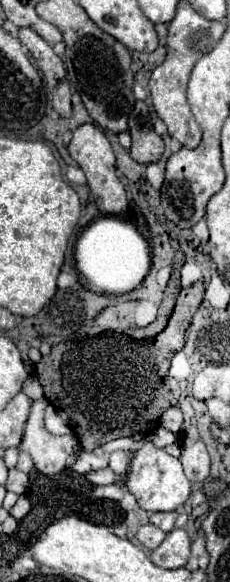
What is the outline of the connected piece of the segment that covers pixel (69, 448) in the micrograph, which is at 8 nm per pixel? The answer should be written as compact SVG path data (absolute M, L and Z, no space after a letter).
M46 398L34 400L26 428L24 428L20 450L32 456L34 466L42 474L54 476L54 474L60 474L68 466L68 460L78 444L78 438L74 434L68 434L68 436L50 434L44 428L44 408L46 406L48 406Z

